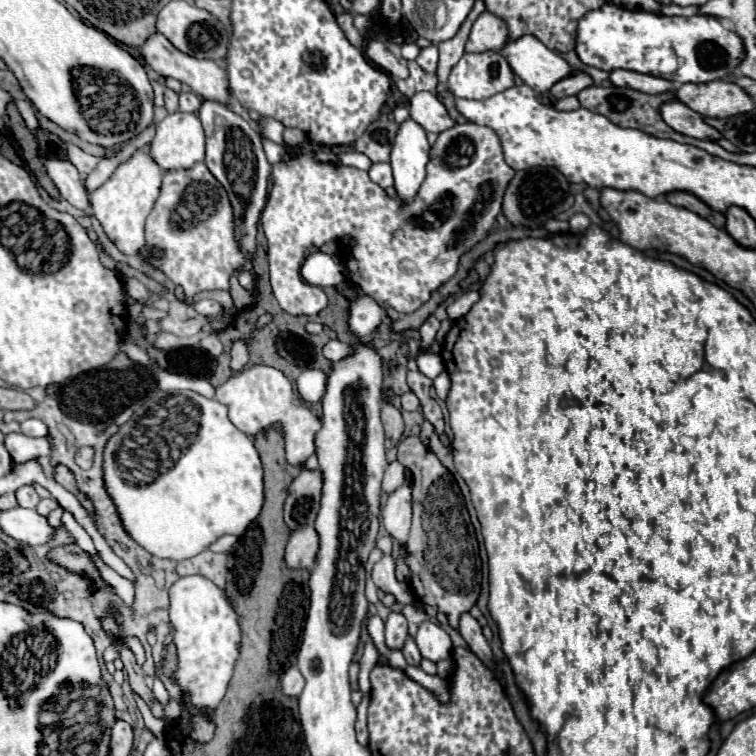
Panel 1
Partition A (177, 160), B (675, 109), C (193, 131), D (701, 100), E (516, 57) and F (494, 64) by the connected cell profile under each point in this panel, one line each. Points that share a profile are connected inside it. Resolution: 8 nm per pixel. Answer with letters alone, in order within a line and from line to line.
A C
B
D
E
F

